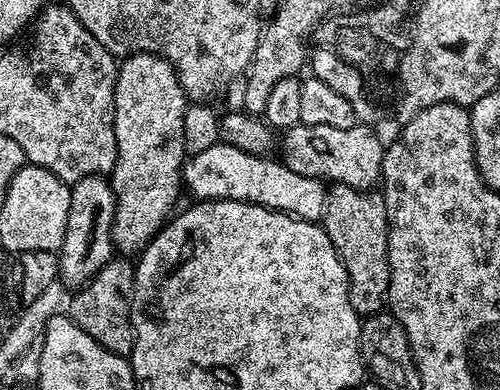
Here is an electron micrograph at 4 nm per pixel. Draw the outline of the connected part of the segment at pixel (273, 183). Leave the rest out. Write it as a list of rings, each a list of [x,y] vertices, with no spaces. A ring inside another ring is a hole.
[[[217,142],[210,146],[210,150],[202,150],[195,153],[185,163],[182,169],[182,184],[196,195],[197,201],[202,200],[241,200],[257,204],[263,208],[272,208],[276,212],[286,212],[289,216],[297,216],[299,220],[310,220],[313,222],[323,221],[324,203],[328,197],[326,184],[323,180],[306,178],[306,174],[294,174],[279,159],[268,156],[255,156],[246,150],[238,150],[234,146],[223,142]]]

